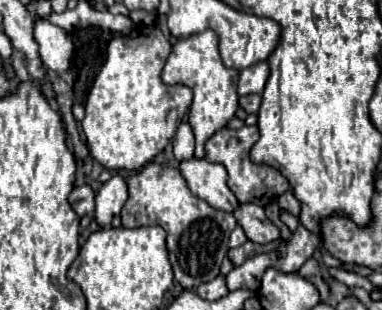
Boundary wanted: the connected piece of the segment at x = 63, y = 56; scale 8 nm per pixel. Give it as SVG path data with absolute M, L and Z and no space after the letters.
M40 20L34 24L34 38L40 46L42 62L58 76L68 72L72 50L74 50L68 32L62 30L60 26L50 24L48 20Z

